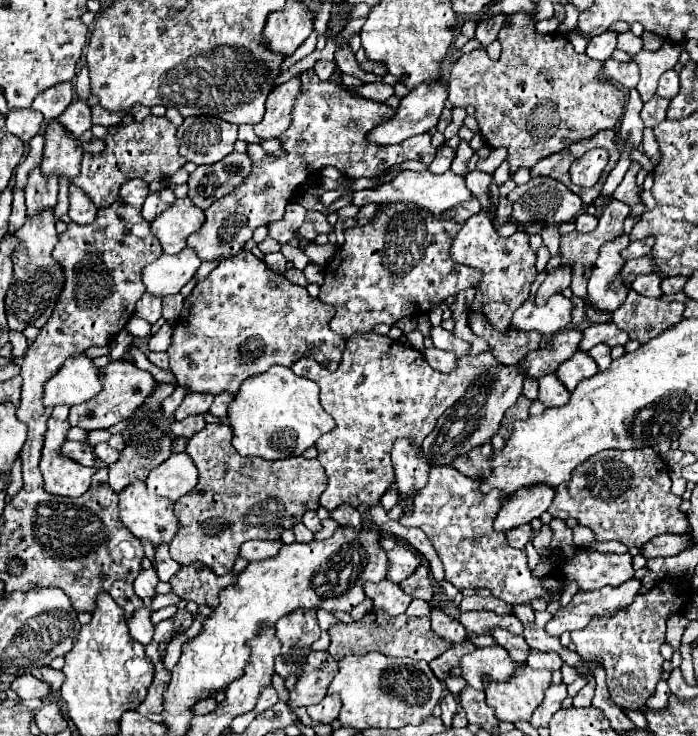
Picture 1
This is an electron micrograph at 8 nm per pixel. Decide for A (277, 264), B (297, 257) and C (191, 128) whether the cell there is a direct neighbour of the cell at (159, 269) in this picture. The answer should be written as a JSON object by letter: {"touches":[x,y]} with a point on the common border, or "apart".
{"A":"apart","B":"apart","C":"apart"}

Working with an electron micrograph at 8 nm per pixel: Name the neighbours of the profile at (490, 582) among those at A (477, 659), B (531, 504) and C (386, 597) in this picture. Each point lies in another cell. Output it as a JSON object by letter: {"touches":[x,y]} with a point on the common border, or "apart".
{"A":"apart","B":{"touches":[494,519]},"C":"apart"}

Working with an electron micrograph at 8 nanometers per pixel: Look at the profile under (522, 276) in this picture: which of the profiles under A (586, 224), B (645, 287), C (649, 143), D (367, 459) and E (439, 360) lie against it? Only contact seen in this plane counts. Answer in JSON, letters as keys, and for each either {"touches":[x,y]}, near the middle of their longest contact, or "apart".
{"A":"apart","B":"apart","C":"apart","D":{"touches":[494,357]},"E":"apart"}

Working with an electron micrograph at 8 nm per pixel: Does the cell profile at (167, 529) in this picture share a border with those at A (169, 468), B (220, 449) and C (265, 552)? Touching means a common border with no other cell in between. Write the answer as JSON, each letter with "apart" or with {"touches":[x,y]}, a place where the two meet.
{"A":{"touches":[157,494]},"B":{"touches":[178,523]},"C":"apart"}

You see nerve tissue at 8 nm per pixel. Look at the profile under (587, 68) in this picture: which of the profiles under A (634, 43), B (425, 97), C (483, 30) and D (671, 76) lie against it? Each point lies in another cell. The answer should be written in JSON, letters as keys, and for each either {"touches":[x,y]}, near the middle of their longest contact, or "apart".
{"A":"apart","B":{"touches":[446,87]},"C":{"touches":[501,27]},"D":"apart"}

